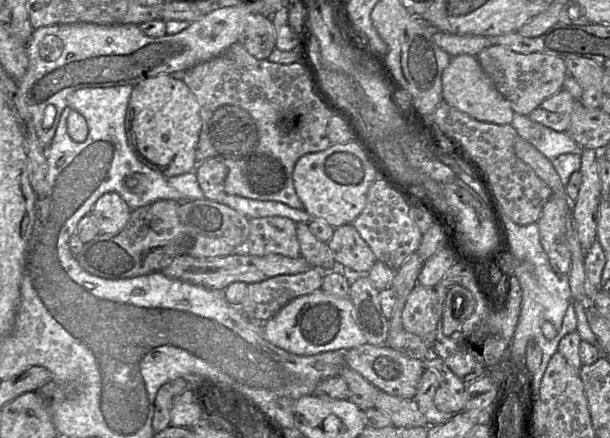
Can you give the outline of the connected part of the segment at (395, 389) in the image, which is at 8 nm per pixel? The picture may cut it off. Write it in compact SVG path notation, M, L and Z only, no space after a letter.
M369 343L343 352L345 365L359 373L369 383L389 395L414 399L417 385L424 371L422 361L388 345L375 346Z

